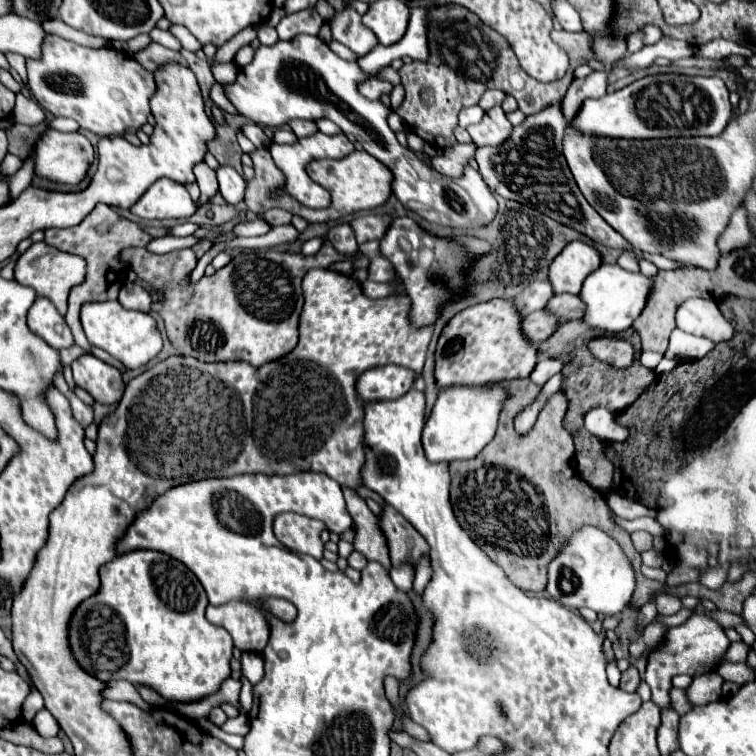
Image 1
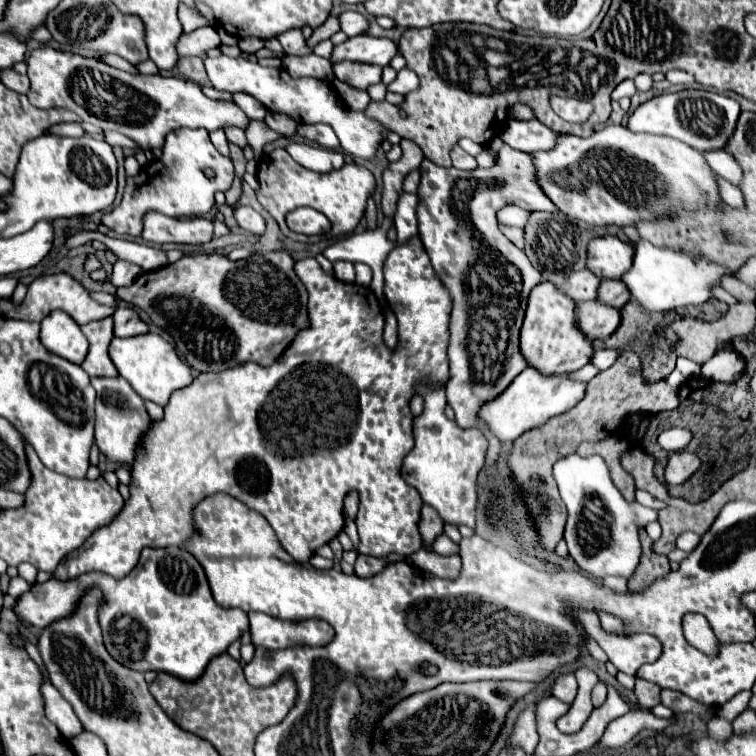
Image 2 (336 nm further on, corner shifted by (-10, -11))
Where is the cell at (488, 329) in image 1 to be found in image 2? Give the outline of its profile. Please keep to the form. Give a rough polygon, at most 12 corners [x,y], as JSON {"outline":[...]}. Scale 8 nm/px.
{"outline":[[540,282],[528,298],[520,352],[540,374],[590,362],[574,302]]}

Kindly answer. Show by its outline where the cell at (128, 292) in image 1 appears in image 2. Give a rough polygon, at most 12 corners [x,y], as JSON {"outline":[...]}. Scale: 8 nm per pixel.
{"outline":[[130,306],[116,308],[114,334],[136,336],[148,324]]}

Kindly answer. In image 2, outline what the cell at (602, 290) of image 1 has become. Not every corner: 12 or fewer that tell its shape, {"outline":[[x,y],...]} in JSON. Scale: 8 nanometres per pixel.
{"outline":[[640,240],[622,276],[646,312],[696,306],[734,272]]}

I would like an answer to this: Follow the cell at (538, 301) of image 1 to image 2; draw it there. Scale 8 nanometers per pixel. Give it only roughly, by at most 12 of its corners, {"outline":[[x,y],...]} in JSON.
{"outline":[[588,268],[574,272],[564,294],[572,302],[596,298],[598,278]]}

